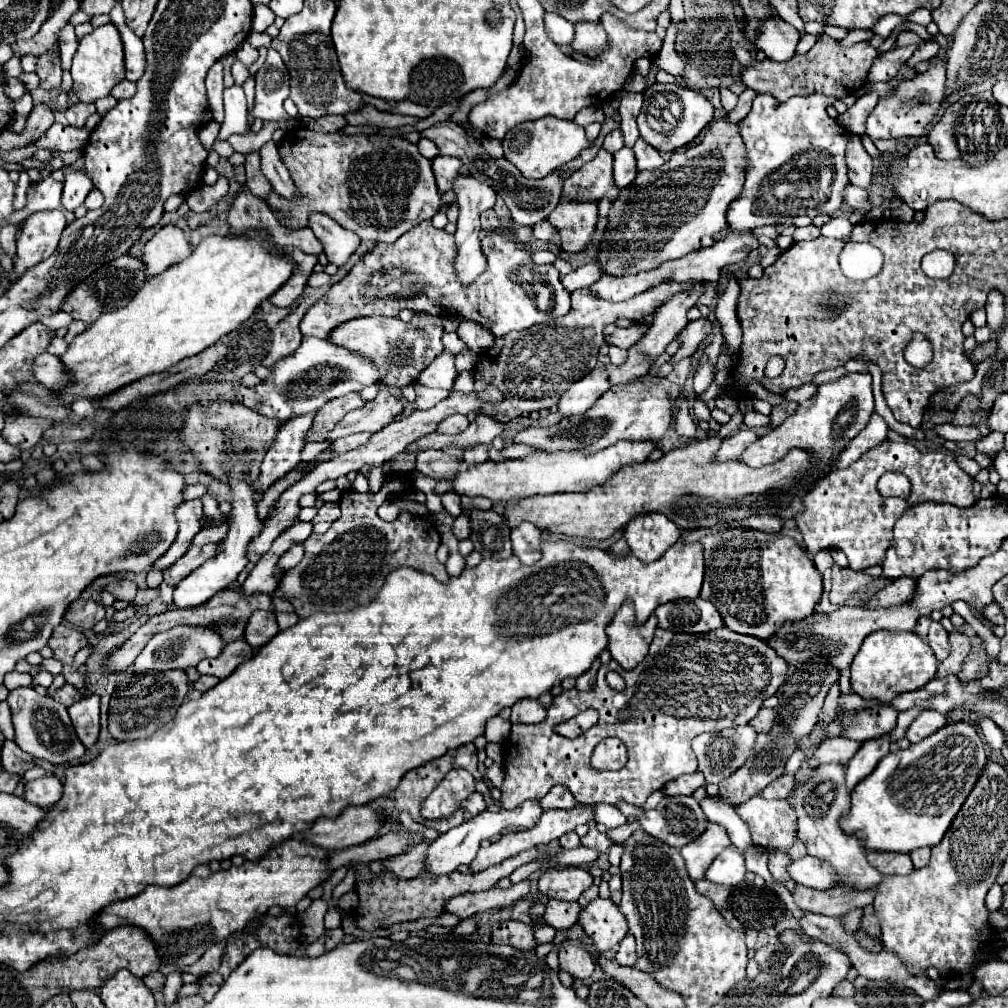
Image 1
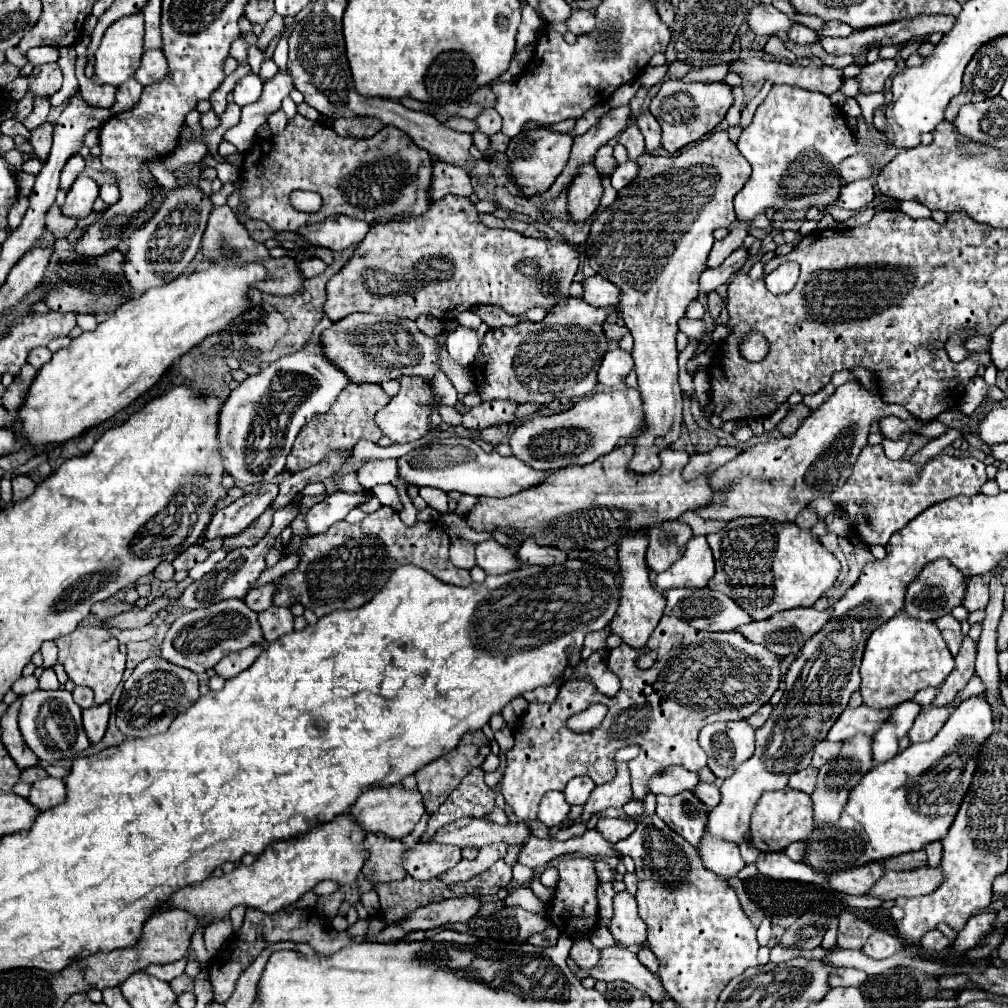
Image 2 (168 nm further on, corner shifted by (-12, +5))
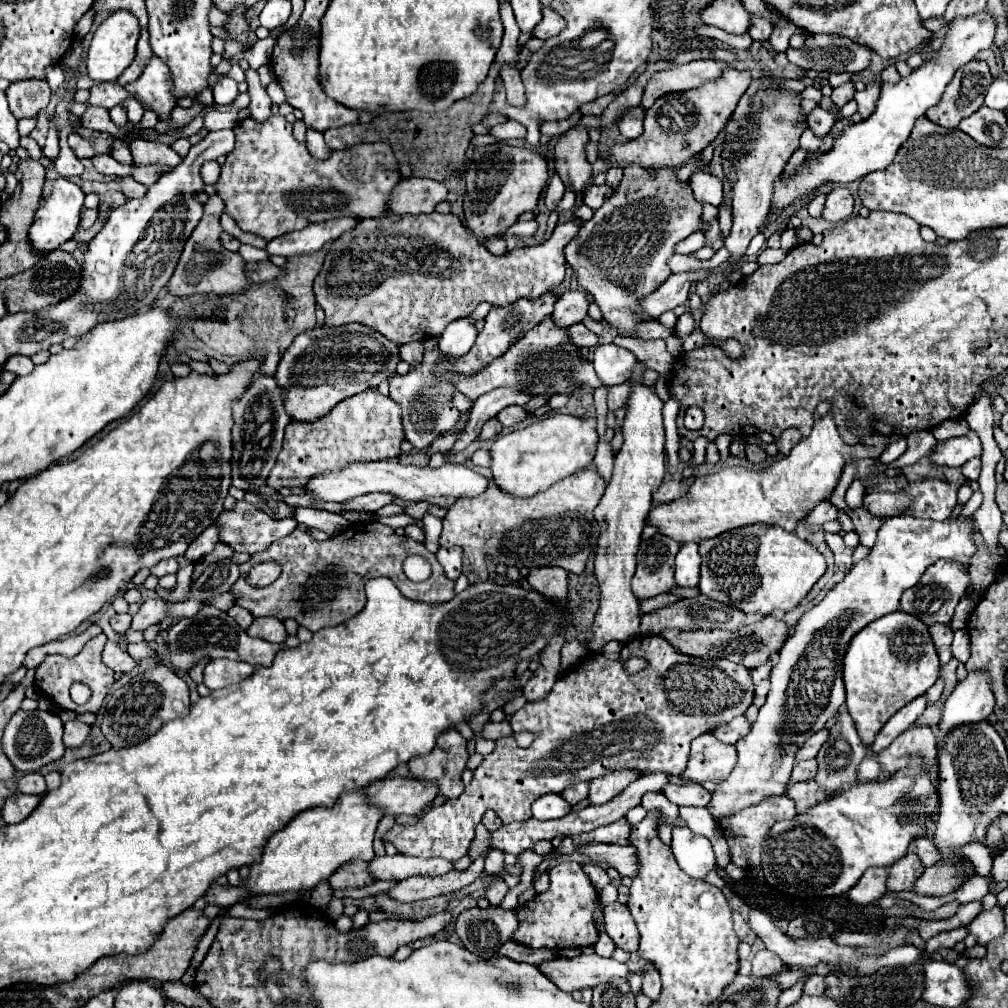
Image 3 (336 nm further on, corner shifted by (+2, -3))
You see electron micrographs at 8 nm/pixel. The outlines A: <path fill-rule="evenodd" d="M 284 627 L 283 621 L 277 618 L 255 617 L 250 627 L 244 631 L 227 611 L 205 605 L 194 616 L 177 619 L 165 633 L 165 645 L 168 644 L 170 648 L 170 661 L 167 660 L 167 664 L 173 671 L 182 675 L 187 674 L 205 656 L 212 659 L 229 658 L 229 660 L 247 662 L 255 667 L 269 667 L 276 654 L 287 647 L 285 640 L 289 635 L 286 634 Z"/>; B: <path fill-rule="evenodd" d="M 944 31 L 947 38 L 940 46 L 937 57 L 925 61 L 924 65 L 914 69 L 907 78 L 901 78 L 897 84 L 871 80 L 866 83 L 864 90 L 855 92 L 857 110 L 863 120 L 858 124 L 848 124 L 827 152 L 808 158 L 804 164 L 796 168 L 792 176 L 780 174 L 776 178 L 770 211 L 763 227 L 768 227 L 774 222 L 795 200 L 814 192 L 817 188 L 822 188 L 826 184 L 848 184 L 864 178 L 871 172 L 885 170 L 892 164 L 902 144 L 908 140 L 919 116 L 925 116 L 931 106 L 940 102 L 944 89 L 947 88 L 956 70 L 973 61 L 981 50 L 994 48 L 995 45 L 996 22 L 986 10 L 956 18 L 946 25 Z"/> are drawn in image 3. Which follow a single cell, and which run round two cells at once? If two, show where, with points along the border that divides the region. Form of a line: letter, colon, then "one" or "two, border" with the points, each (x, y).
A: two, border (244, 631), (253, 637), (260, 637), (275, 643), (284, 643)
B: two, border (882, 83), (875, 107), (863, 119)

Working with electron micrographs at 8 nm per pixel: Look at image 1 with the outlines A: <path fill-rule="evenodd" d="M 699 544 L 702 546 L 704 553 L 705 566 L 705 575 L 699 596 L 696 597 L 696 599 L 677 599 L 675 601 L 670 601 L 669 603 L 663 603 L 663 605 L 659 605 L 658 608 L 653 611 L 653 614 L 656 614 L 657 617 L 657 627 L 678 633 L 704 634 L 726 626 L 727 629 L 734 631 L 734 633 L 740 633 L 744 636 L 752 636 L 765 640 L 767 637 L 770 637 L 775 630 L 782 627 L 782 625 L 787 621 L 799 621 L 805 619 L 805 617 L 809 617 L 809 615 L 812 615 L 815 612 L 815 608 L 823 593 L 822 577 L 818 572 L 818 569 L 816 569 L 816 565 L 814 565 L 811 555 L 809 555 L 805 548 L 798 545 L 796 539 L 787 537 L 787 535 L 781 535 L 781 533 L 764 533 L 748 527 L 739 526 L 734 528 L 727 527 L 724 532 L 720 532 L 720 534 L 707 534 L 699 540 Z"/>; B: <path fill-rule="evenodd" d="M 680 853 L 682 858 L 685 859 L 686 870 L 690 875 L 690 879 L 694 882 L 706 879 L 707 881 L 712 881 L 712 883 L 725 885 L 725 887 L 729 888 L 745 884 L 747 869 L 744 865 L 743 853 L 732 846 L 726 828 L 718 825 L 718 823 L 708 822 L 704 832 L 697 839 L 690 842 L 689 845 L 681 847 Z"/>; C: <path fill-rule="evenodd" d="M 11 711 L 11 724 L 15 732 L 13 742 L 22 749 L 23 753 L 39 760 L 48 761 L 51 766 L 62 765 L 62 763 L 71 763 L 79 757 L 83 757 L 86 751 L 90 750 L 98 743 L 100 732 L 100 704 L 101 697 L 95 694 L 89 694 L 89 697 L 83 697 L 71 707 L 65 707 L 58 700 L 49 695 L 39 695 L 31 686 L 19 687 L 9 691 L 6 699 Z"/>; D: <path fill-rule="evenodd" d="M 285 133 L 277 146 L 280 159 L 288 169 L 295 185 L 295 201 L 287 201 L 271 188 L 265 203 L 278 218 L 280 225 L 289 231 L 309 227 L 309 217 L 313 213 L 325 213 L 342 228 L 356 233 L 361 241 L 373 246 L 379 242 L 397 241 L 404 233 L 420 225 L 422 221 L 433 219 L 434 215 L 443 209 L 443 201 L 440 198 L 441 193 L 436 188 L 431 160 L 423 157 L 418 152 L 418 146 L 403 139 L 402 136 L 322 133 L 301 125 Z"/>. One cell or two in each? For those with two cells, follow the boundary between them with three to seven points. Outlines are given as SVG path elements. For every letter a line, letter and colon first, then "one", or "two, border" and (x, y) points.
A: two, border (698, 596), (706, 598), (714, 605), (725, 625)
B: two, border (731, 846), (724, 848), (711, 861), (704, 873), (705, 878)
C: two, border (67, 708), (70, 722), (79, 741), (87, 750)
D: one

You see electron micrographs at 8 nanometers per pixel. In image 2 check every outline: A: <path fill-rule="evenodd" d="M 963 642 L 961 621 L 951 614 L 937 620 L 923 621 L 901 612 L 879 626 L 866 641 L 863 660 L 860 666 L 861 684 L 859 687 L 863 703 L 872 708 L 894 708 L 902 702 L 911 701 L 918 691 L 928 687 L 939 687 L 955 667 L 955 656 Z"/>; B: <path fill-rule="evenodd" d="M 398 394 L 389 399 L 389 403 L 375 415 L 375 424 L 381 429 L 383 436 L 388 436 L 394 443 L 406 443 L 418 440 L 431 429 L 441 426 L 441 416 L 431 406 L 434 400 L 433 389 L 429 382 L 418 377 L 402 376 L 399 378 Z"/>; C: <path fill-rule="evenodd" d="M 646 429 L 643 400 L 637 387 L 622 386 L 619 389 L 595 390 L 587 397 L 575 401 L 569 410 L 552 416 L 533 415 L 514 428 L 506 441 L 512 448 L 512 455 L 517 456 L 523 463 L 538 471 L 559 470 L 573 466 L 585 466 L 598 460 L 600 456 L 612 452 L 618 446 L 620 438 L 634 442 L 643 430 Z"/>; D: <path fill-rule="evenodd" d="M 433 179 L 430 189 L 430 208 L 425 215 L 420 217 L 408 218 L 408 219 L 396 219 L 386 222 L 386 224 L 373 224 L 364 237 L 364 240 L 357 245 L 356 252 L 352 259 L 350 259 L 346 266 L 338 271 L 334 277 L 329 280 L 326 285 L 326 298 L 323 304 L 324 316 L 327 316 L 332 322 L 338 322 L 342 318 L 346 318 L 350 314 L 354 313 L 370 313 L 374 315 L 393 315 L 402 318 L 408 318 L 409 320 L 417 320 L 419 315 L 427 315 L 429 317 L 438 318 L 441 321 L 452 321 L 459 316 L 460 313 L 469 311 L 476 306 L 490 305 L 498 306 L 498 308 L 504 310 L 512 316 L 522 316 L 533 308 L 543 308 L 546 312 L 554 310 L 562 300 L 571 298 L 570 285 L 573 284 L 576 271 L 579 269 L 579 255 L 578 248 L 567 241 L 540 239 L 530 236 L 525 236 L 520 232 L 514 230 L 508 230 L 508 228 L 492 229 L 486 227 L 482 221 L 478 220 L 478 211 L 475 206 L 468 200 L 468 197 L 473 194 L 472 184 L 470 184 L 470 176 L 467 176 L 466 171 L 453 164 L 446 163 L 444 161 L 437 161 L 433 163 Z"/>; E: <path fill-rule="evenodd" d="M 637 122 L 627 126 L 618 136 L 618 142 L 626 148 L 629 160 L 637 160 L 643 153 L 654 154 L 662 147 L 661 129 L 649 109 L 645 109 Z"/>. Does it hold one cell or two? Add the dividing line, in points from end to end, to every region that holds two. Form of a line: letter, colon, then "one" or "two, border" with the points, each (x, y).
A: two, border (933, 621), (943, 639), (954, 657)
B: one
C: one
D: two, border (467, 197), (449, 194), (431, 201)
E: two, border (636, 123), (644, 138), (645, 152)

